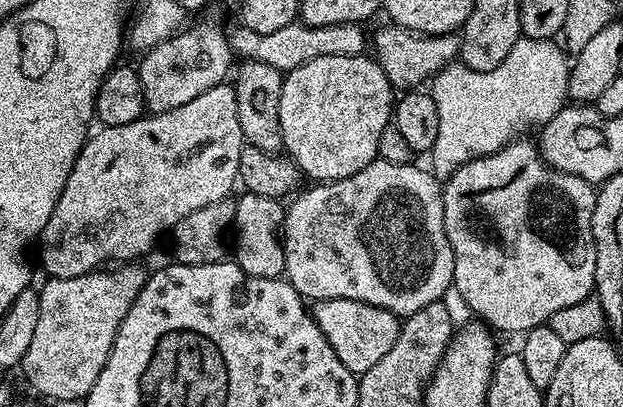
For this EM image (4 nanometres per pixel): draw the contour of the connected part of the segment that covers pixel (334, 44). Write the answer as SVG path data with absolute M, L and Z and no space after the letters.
M348 21L342 25L315 27L304 23L294 23L283 27L280 31L271 31L271 35L259 35L251 31L251 27L238 24L237 29L229 29L227 36L229 46L238 58L271 63L282 75L291 72L303 63L311 63L311 59L319 59L323 55L351 55L360 57L367 49L367 33L360 24Z

